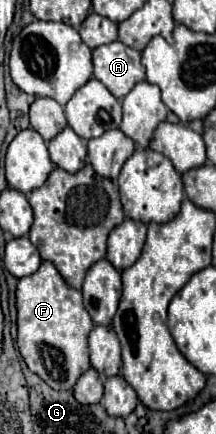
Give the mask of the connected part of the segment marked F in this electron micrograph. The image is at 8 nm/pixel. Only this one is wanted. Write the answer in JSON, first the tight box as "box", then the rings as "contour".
{"box":[17,262,95,390],"contour":[[[43,262],[35,274],[19,280],[17,284],[17,346],[27,368],[35,372],[53,390],[73,390],[79,376],[85,370],[89,370],[91,364],[89,364],[87,336],[93,328],[95,324],[83,306],[81,292],[69,288],[53,264]]]}

